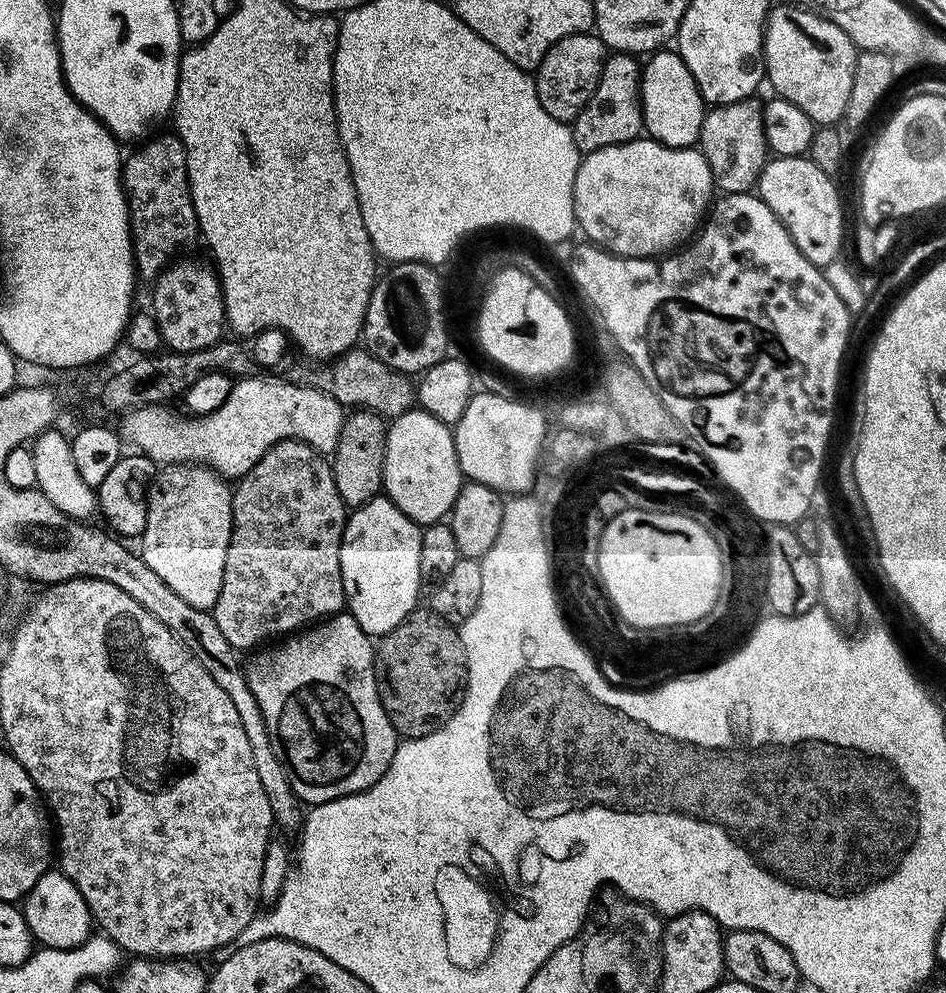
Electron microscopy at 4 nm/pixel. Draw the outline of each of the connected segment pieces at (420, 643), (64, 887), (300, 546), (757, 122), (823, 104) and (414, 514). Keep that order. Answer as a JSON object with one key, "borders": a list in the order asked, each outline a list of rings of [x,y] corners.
{"borders":[[[[417,611],[375,641],[376,685],[390,722],[404,738],[428,736],[460,709],[468,674],[460,633],[435,611]]],[[[49,870],[38,878],[23,901],[22,911],[33,937],[46,948],[76,948],[94,932],[92,911],[86,906],[86,898],[82,898],[72,879],[59,870]]],[[[279,440],[256,463],[255,470],[243,477],[242,484],[248,488],[261,488],[268,495],[268,500],[260,496],[248,496],[244,500],[244,509],[241,512],[240,509],[233,511],[232,514],[232,537],[228,543],[222,590],[218,594],[218,602],[210,609],[214,622],[218,622],[218,630],[222,630],[232,648],[255,649],[268,642],[263,640],[271,636],[283,637],[295,633],[313,622],[345,611],[339,554],[346,523],[346,507],[335,485],[332,467],[309,444],[303,444],[301,440]]],[[[749,98],[713,107],[700,127],[698,151],[706,158],[712,171],[712,183],[721,193],[752,192],[760,179],[762,165],[769,159],[766,121],[761,105],[756,102]]],[[[792,4],[771,9],[764,26],[764,70],[781,100],[794,102],[816,126],[836,126],[850,102],[858,49],[852,39],[819,12]]],[[[411,410],[387,426],[383,491],[416,524],[439,524],[451,513],[462,487],[453,429],[423,410]]]]}

